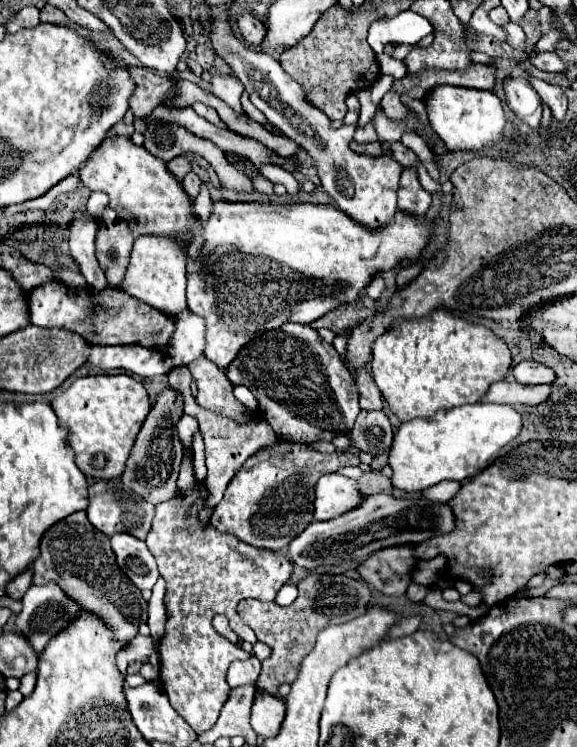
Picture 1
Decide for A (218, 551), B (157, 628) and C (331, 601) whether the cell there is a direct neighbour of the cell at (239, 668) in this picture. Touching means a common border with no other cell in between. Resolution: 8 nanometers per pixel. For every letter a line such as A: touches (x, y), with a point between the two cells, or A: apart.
A: touches (228, 669)
B: apart
C: touches (259, 674)

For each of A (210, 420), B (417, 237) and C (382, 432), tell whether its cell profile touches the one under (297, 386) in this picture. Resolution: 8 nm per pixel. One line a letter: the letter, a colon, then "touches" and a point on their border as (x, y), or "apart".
A: touches (269, 424)
B: touches (262, 333)
C: touches (355, 419)

